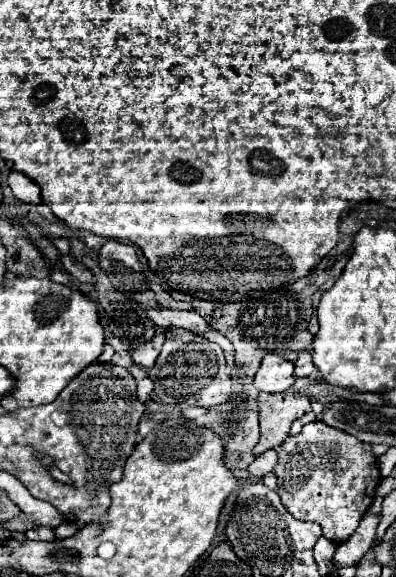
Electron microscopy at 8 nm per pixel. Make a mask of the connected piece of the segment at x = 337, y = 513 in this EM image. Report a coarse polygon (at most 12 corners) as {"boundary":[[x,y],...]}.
{"boundary":[[316,420],[276,452],[276,492],[338,546],[380,482],[372,446]]}

